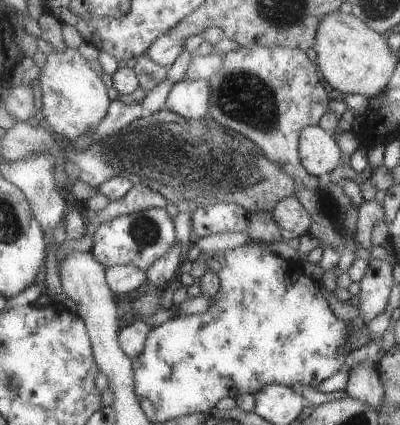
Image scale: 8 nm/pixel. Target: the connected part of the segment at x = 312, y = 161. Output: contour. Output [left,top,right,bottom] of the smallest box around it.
[300,125,342,176]

